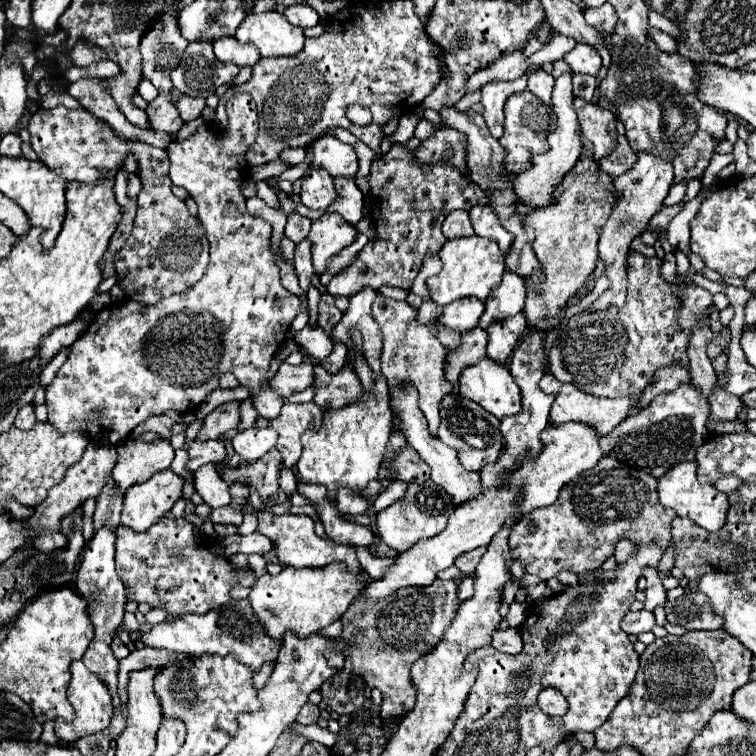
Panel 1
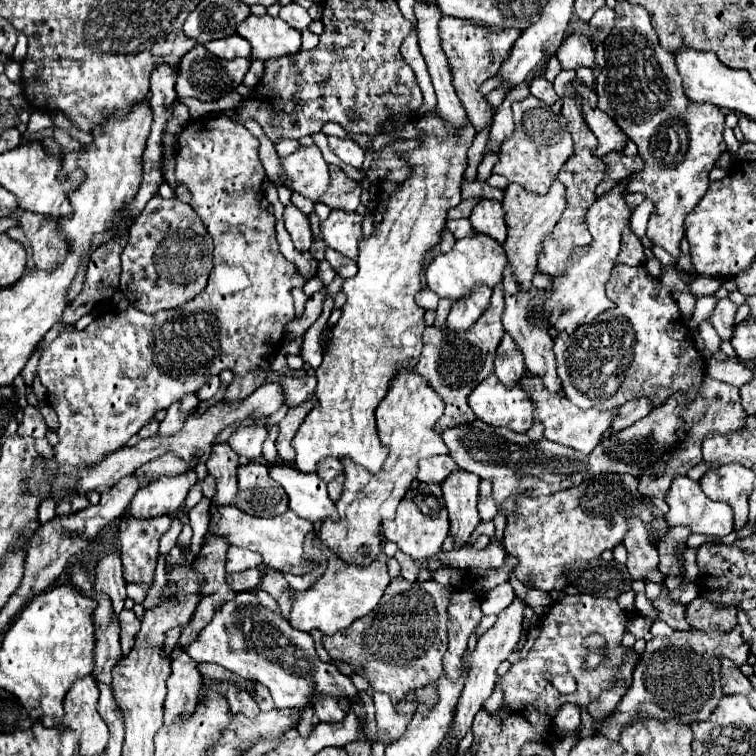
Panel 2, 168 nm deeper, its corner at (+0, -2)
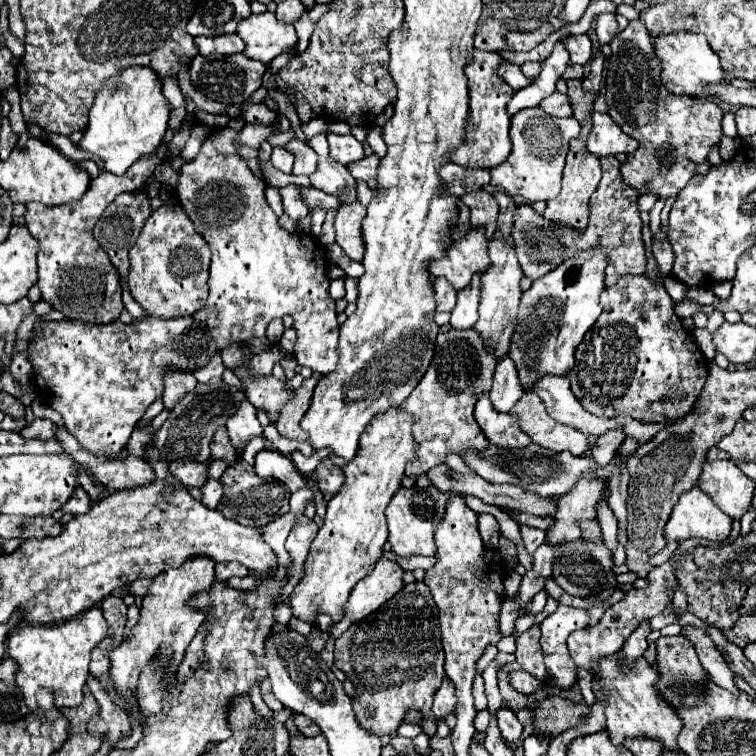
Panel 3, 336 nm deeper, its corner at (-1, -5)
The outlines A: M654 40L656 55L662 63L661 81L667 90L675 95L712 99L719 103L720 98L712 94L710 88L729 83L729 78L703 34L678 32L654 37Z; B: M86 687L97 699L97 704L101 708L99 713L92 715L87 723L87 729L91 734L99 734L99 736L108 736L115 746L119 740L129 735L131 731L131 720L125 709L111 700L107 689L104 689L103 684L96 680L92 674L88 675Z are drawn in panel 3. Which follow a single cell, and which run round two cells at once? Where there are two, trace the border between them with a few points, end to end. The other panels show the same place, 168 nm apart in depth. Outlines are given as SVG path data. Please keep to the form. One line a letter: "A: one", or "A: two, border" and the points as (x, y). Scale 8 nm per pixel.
A: one
B: one

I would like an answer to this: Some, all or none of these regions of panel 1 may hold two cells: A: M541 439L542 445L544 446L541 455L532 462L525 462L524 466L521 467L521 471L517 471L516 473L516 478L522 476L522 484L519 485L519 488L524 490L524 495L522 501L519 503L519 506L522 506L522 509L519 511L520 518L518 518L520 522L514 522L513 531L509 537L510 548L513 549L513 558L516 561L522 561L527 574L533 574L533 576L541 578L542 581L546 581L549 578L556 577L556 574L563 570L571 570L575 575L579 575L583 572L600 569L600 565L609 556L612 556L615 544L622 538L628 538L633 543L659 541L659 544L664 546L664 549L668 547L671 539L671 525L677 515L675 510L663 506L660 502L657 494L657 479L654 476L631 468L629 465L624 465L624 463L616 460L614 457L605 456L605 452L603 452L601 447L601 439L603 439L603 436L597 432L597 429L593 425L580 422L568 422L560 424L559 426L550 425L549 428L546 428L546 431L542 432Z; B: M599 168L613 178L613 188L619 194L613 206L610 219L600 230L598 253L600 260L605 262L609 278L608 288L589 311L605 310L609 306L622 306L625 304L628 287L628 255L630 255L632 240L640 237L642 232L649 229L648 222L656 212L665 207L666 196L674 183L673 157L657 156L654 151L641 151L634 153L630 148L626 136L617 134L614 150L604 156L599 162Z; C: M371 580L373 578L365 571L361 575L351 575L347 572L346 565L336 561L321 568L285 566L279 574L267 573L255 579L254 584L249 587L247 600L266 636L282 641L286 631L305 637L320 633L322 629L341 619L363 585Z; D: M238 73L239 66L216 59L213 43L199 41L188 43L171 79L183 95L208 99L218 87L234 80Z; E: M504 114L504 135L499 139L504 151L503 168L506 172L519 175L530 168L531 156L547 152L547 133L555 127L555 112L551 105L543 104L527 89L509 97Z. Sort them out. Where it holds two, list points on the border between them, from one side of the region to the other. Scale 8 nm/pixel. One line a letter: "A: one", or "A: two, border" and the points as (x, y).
A: two, border (604, 454), (592, 467), (570, 480), (559, 491), (552, 503), (532, 509), (520, 517)
B: two, border (637, 153), (630, 167), (613, 178)
C: one
D: one
E: one

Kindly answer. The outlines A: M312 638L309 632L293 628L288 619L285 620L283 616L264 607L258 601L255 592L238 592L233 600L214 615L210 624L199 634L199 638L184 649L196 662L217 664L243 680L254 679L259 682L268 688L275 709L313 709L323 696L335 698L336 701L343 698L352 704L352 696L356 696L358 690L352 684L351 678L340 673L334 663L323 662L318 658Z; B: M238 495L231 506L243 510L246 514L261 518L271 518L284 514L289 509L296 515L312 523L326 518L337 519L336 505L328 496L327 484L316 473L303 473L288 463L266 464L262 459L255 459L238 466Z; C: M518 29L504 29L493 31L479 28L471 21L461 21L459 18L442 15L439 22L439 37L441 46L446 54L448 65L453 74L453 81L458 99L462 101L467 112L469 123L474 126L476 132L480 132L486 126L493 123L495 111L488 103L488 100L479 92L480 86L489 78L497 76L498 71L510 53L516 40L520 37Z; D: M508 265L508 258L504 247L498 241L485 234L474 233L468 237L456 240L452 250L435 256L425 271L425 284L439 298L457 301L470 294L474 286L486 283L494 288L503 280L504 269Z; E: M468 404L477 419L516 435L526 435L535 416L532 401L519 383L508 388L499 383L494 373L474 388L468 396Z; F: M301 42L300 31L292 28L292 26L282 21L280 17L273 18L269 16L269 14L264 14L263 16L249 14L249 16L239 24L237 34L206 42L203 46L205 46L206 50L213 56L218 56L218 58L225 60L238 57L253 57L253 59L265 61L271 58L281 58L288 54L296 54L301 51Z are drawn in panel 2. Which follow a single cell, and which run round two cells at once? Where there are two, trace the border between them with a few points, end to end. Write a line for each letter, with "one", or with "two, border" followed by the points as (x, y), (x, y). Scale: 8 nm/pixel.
A: one
B: two, border (267, 464), (267, 472), (285, 492), (289, 508)
C: one
D: one
E: one
F: two, border (237, 34), (249, 44), (252, 56)

